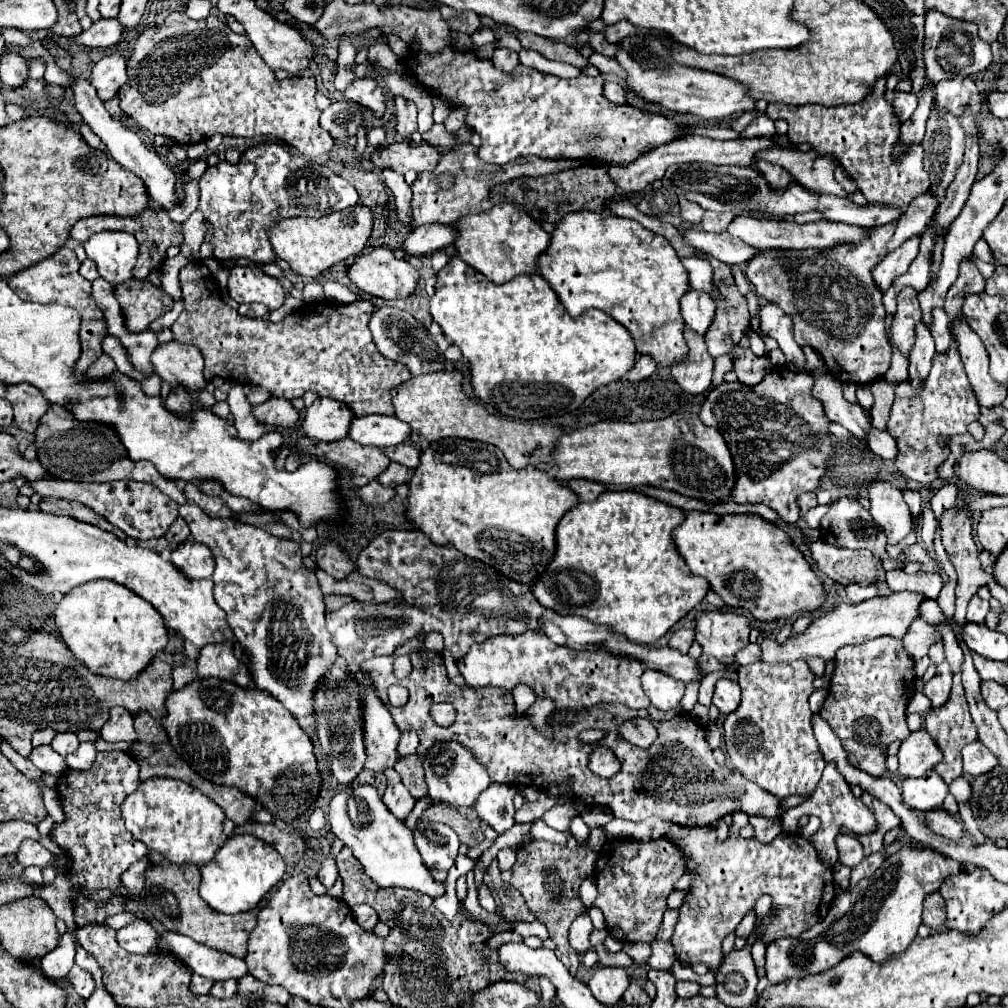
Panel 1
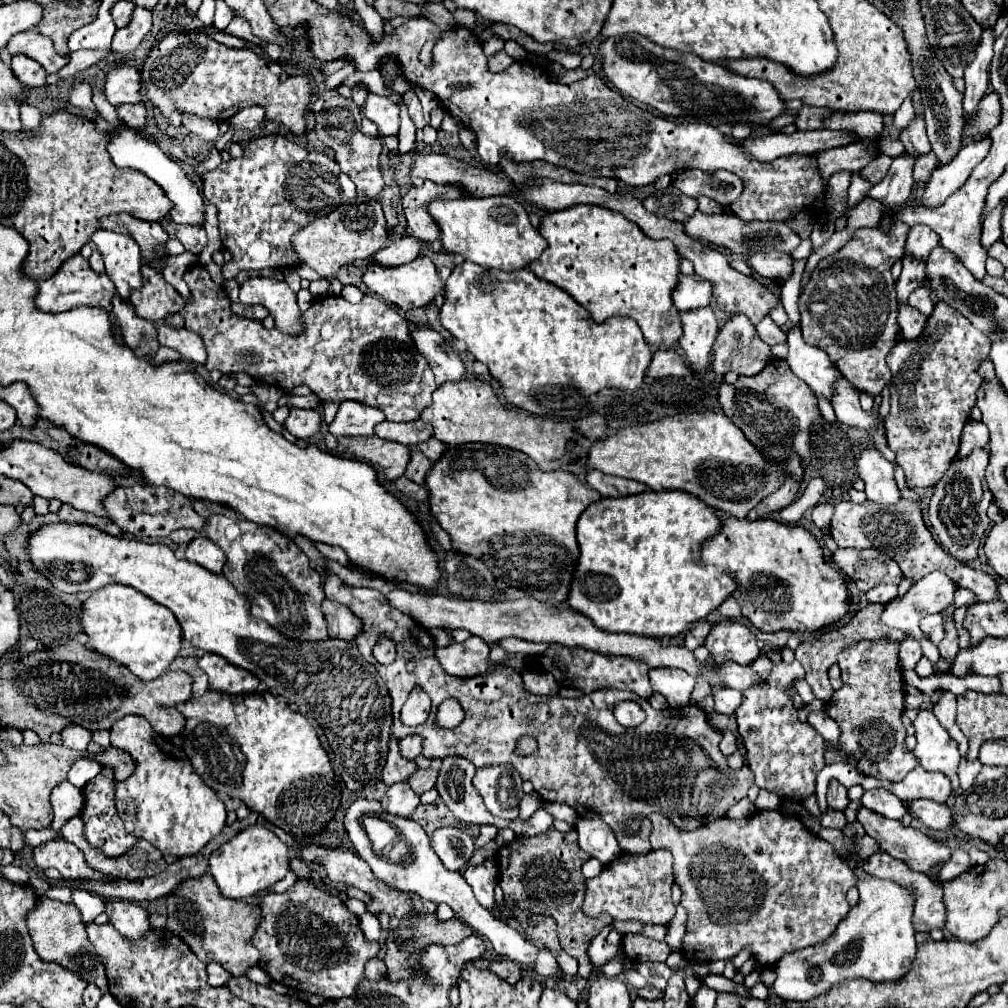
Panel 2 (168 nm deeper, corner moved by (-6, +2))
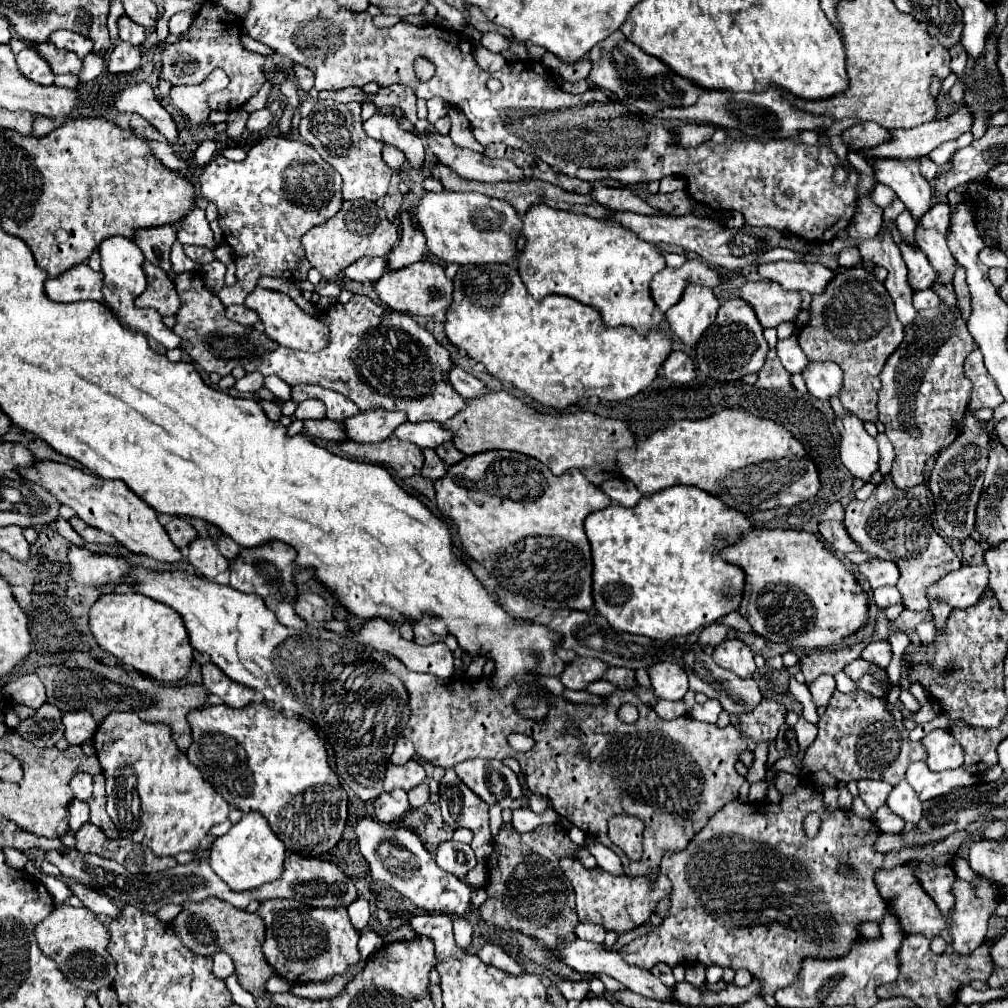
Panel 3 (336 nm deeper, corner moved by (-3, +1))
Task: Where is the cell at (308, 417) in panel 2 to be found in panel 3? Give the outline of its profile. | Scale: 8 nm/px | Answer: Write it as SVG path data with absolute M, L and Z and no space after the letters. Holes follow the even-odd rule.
M305 421L305 431L311 437L319 437L319 439L327 439L327 441L345 441L347 433L345 433L345 425L337 423L337 421Z

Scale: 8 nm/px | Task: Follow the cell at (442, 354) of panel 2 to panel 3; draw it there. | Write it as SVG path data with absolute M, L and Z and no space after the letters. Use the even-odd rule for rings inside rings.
M453 367L453 369L449 371L449 381L451 381L451 385L453 385L463 397L467 397L467 399L483 397L485 393L489 393L489 389L487 389L487 385L485 385L483 381L479 381L479 379L475 379L473 375L465 373L461 367Z

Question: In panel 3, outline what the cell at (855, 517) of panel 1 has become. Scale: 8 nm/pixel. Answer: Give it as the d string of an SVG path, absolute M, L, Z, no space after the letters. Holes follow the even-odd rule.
M885 475L885 481L873 489L873 493L867 501L855 499L845 509L845 521L843 523L849 531L849 535L853 537L853 541L861 547L861 551L877 555L879 559L889 559L889 561L897 563L897 567L901 569L901 579L897 583L897 589L901 591L907 609L913 609L913 611L927 611L929 609L929 599L925 597L927 585L933 585L939 577L961 567L961 559L953 553L953 549L945 543L945 539L939 537L939 533L935 533L935 527L931 521L933 511L935 511L935 505L933 505L931 491L927 489L927 481L923 485L911 487L911 489L899 489L891 481L891 475Z

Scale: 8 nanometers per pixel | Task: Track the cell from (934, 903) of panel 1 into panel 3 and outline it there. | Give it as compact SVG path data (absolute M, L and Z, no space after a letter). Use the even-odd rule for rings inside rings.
M899 865L893 871L877 871L873 879L875 879L875 887L881 893L881 897L885 899L887 907L897 911L897 917L899 917L899 923L901 923L905 935L921 933L927 939L933 939L933 937L941 935L941 931L947 929L949 921L941 915L935 901L921 889L919 879L915 877L915 873L911 873L909 865Z

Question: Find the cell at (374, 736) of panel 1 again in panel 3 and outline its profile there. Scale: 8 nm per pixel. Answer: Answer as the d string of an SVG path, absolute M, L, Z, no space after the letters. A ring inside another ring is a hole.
M387 765L385 773L385 791L405 789L411 791L419 783L425 781L423 765Z

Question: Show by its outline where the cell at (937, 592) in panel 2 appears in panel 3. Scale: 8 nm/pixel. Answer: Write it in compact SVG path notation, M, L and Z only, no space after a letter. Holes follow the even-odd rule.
M963 565L929 587L929 601L941 599L955 609L967 609L987 591L987 581L989 569L985 565Z

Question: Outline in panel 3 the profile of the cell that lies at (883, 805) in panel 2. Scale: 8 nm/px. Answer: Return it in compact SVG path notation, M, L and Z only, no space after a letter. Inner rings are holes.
M863 779L857 783L859 787L859 797L865 801L865 805L875 811L881 805L885 805L887 795L891 793L891 785L887 785L885 781L871 781L871 779Z

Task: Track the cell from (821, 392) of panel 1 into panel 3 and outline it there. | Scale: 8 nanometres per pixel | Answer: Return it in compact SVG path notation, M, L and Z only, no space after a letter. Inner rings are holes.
M791 335L787 339L779 339L775 349L777 349L777 357L781 359L783 367L789 373L803 373L809 359L803 355L803 349L799 347L799 341L795 335Z

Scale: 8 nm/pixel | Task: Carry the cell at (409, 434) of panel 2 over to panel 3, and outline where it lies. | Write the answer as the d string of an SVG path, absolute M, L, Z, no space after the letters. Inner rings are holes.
M429 421L429 423L403 423L395 429L393 433L397 439L411 441L419 445L421 449L425 447L437 447L441 443L453 441L453 433L449 429L443 429L439 423Z

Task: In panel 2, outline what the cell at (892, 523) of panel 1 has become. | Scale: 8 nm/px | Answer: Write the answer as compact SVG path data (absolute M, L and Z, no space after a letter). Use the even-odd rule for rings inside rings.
M864 450L858 458L858 470L860 478L866 482L864 492L868 500L878 504L894 504L902 498L894 480L894 468L878 450Z

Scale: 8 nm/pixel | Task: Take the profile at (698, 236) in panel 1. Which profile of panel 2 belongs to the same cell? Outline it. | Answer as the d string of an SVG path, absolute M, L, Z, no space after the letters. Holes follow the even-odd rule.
M766 252L766 254L750 254L754 272L762 274L764 278L784 282L792 272L792 256L784 252Z

